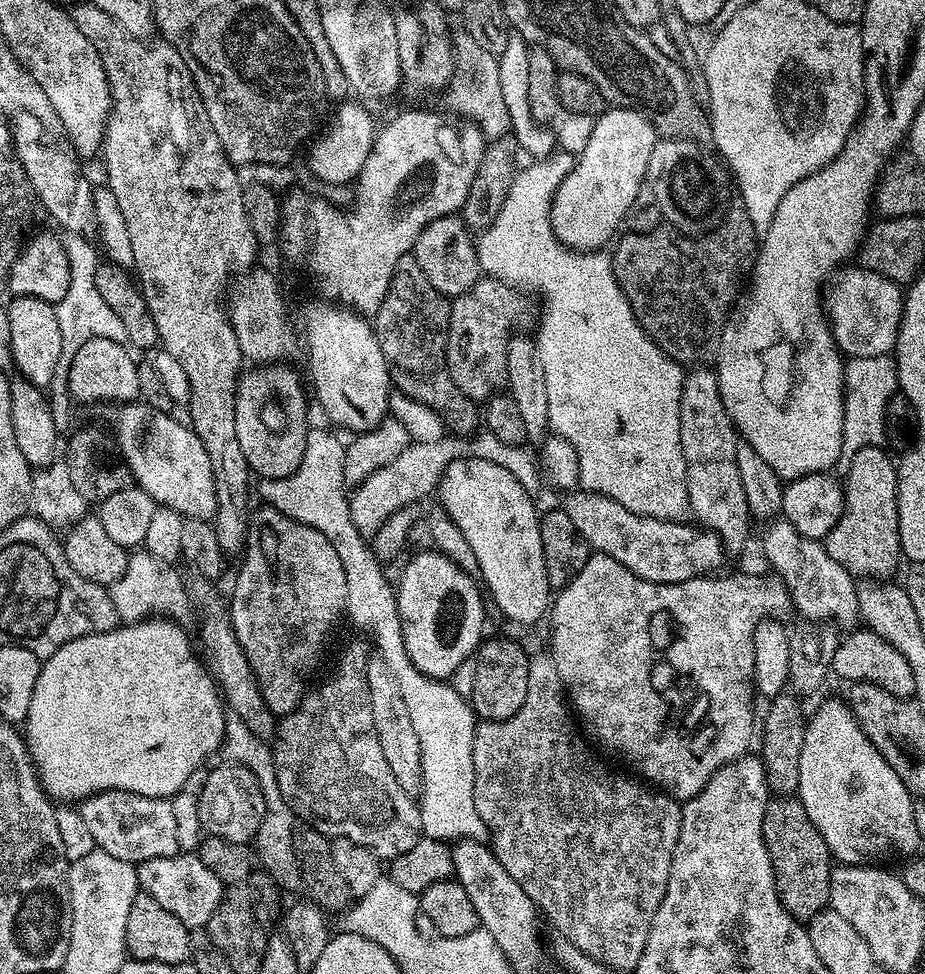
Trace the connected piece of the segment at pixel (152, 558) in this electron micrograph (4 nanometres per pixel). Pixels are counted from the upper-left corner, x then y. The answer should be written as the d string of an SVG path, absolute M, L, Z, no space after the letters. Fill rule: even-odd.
M133 551L126 562L126 574L122 574L122 578L118 578L108 588L117 621L134 624L138 620L149 619L153 614L163 614L168 618L181 618L180 616L186 615L188 604L190 605L186 580L172 567L169 561L158 558L153 552Z

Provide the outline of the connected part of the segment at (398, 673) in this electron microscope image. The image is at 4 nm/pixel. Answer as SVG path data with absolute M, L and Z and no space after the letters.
M316 426L309 427L308 437L306 438L306 450L302 454L302 462L298 466L298 470L294 470L294 474L290 474L286 478L274 478L273 480L261 479L260 496L265 505L269 508L276 508L282 514L286 514L290 518L294 518L298 522L302 522L306 526L310 526L314 530L318 530L318 534L322 534L326 538L326 542L330 542L330 546L334 546L334 550L338 550L338 558L342 558L342 570L346 570L346 616L350 621L361 620L364 624L372 624L372 634L376 638L376 644L380 647L378 652L379 659L386 662L386 666L390 670L390 674L394 674L394 678L400 681L400 689L402 690L402 699L406 701L406 706L410 709L410 719L414 722L414 730L418 734L418 742L422 746L422 774L420 775L420 783L422 785L418 793L418 803L420 806L420 827L423 835L428 838L484 838L488 836L488 827L482 822L482 818L478 818L478 814L474 810L474 734L476 733L476 726L478 717L472 710L471 703L465 697L458 694L458 690L454 690L448 680L435 680L426 674L422 674L422 670L418 670L418 666L414 666L414 662L410 662L410 654L406 654L406 646L402 638L402 622L398 614L398 602L396 601L396 589L391 584L386 582L386 577L383 573L384 564L372 552L372 545L358 530L358 526L354 526L354 518L350 518L350 506L348 505L349 493L346 491L344 482L344 450L346 447L345 441L339 440L335 436L335 431L327 432L324 428L316 428Z

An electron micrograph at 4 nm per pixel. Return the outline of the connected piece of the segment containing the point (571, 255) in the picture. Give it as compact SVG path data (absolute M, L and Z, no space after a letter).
M555 150L548 156L533 159L524 168L521 167L513 178L513 185L506 196L506 202L502 205L493 224L479 233L476 240L476 253L480 263L481 273L487 274L493 279L503 280L505 284L511 284L517 290L529 288L532 292L541 292L544 295L544 305L540 308L540 325L534 331L538 358L542 362L542 374L546 374L546 410L548 411L548 426L555 435L566 438L570 446L578 454L578 474L580 475L579 487L586 492L597 492L630 510L639 516L646 518L658 518L659 520L680 520L683 512L689 511L688 491L686 490L686 458L682 454L682 434L680 433L680 403L682 402L682 382L685 369L674 363L667 354L661 350L654 341L642 330L640 323L634 318L634 310L630 310L630 302L622 294L618 282L614 278L612 269L612 257L604 250L577 250L568 248L561 240L557 240L552 223L550 222L550 206L552 195L562 186L562 178L570 174L576 167L577 157L571 152Z

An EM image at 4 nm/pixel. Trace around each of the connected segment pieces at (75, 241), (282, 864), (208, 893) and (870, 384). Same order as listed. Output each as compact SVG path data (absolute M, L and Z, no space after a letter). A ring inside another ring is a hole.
M64 232L62 239L66 258L70 262L70 290L66 290L66 298L62 298L56 305L56 313L62 332L60 362L66 366L74 358L82 342L90 342L90 338L110 338L124 342L127 341L128 335L126 326L122 326L122 318L118 318L118 314L114 314L114 310L106 306L102 294L98 294L98 286L94 286L96 268L102 263L101 257L96 257L97 245L92 245L88 236L76 236L72 232Z
M232 718L224 726L224 742L222 752L231 763L241 764L249 768L258 778L264 795L264 817L262 826L258 826L258 834L254 841L254 851L258 857L258 864L267 875L275 878L285 889L297 887L300 884L300 867L294 854L294 813L292 807L286 802L282 790L278 786L276 777L276 763L272 757L272 748L258 738L239 718Z
M184 855L143 860L135 865L136 882L139 891L150 894L150 898L170 910L170 914L174 914L178 922L182 922L189 930L200 930L208 925L214 910L218 910L226 886L220 881L218 874L206 867L206 862L202 862L199 855Z
M891 355L887 356L871 356L870 358L851 357L844 366L844 421L842 422L842 450L840 451L840 460L847 462L854 458L854 454L858 454L858 450L863 448L878 448L885 443L886 440L886 406L890 402L890 398L897 395L898 385L896 382L896 362Z

